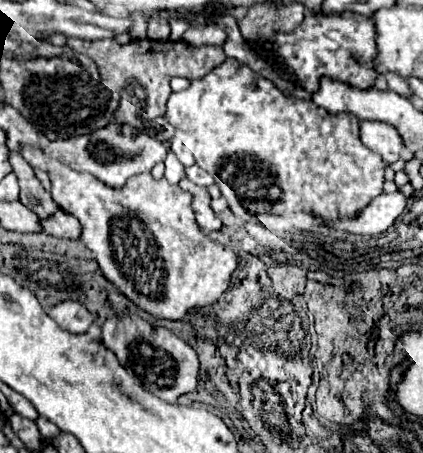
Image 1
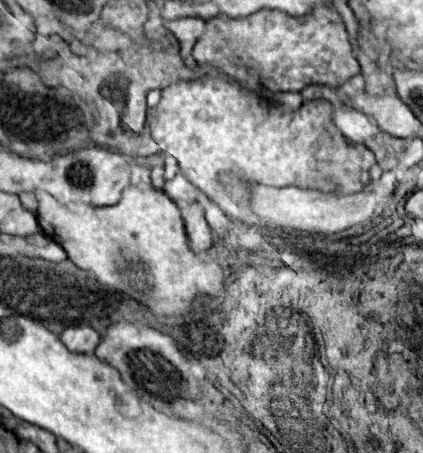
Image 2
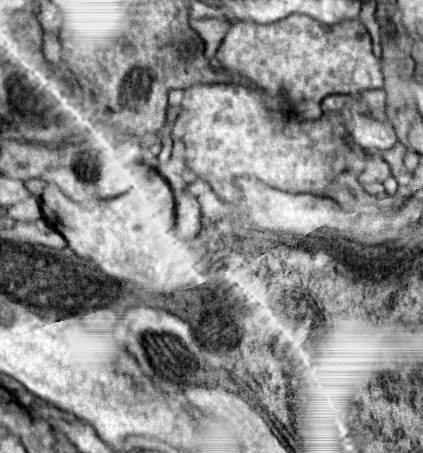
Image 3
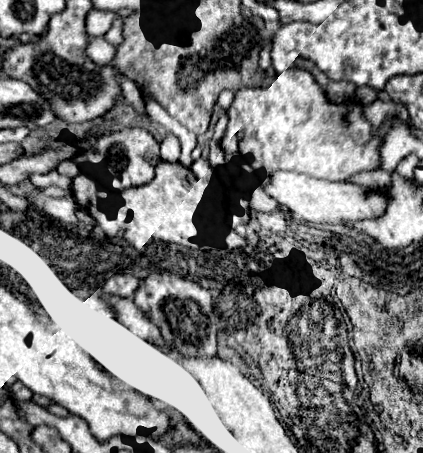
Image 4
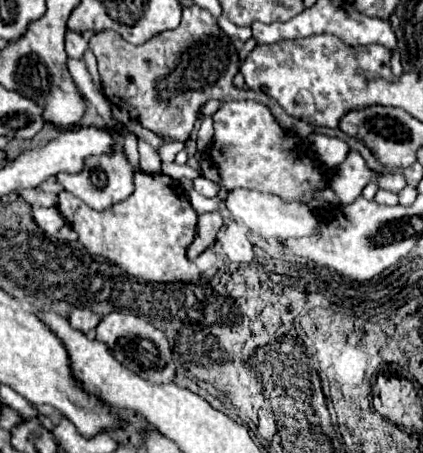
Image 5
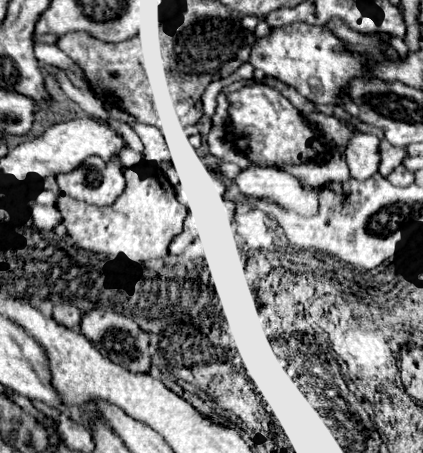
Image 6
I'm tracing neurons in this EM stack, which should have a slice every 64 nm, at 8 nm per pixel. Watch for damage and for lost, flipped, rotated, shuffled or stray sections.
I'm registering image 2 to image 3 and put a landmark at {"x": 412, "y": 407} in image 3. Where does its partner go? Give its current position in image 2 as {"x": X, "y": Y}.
{"x": 409, "y": 419}

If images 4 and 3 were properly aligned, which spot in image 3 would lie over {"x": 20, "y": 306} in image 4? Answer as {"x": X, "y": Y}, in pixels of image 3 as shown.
{"x": 10, "y": 306}

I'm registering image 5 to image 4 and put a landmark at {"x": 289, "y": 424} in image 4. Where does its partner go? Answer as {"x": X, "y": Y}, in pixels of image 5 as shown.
{"x": 263, "y": 444}

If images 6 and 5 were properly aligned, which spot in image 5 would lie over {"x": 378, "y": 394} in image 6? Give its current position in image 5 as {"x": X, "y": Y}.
{"x": 352, "y": 415}

